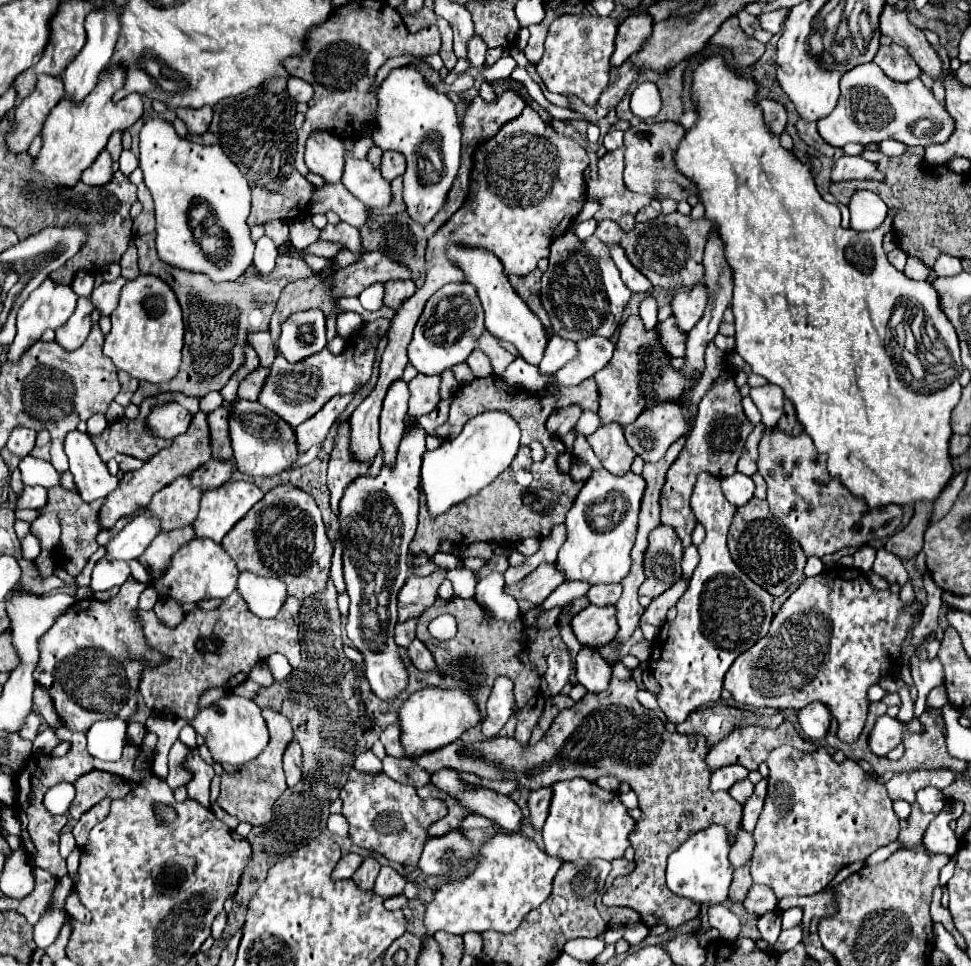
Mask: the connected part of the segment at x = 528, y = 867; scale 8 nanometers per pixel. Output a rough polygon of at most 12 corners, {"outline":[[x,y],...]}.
{"outline":[[497,834],[435,892],[425,934],[515,932],[561,860]]}

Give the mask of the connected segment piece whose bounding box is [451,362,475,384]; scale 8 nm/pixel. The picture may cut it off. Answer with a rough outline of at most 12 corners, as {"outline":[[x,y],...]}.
{"outline":[[463,362],[453,366],[453,374],[461,384],[471,382],[475,376]]}

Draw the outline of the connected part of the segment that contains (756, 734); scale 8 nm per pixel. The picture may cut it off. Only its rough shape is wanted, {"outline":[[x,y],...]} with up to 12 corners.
{"outline":[[793,722],[775,730],[733,730],[709,750],[711,770],[741,764],[757,770],[783,744],[813,752]]}

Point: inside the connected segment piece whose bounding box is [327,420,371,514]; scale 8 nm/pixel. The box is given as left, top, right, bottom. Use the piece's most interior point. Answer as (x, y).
(342, 467)

